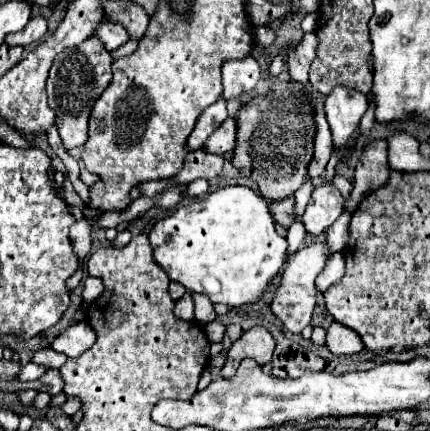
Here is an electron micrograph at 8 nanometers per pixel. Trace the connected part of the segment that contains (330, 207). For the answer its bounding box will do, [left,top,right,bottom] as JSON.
[302,183,346,237]

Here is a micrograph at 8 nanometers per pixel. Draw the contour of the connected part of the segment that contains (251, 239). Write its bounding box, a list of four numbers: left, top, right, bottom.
[148,185,288,309]

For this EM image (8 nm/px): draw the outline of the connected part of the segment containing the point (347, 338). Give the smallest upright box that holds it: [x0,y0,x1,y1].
[326,321,364,355]

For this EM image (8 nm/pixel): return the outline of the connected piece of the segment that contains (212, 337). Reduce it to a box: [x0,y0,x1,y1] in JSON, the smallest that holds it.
[205,320,225,343]

